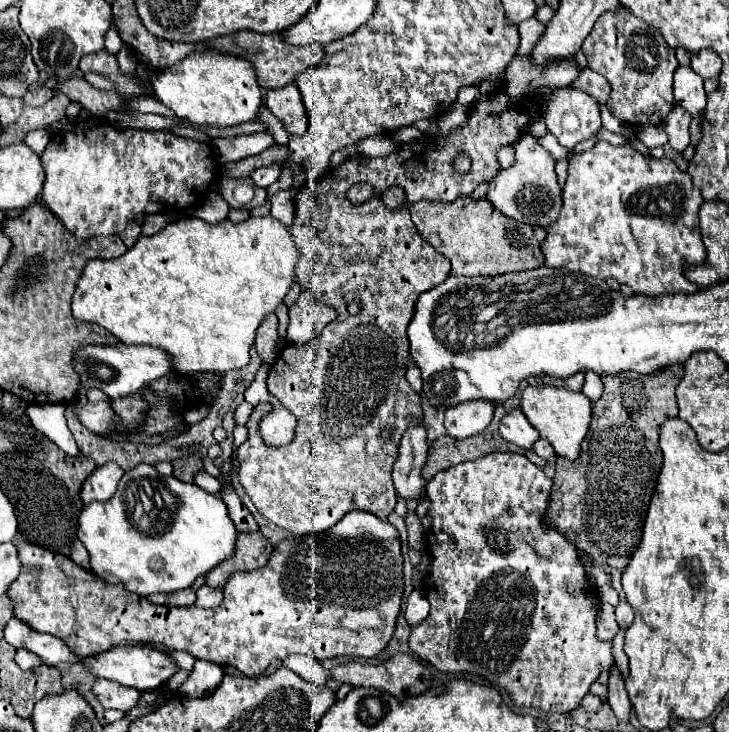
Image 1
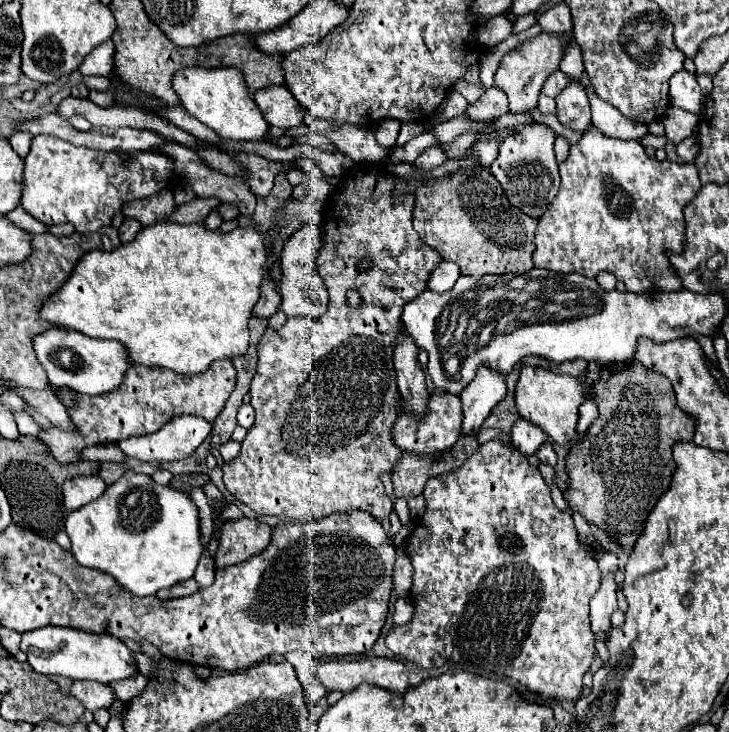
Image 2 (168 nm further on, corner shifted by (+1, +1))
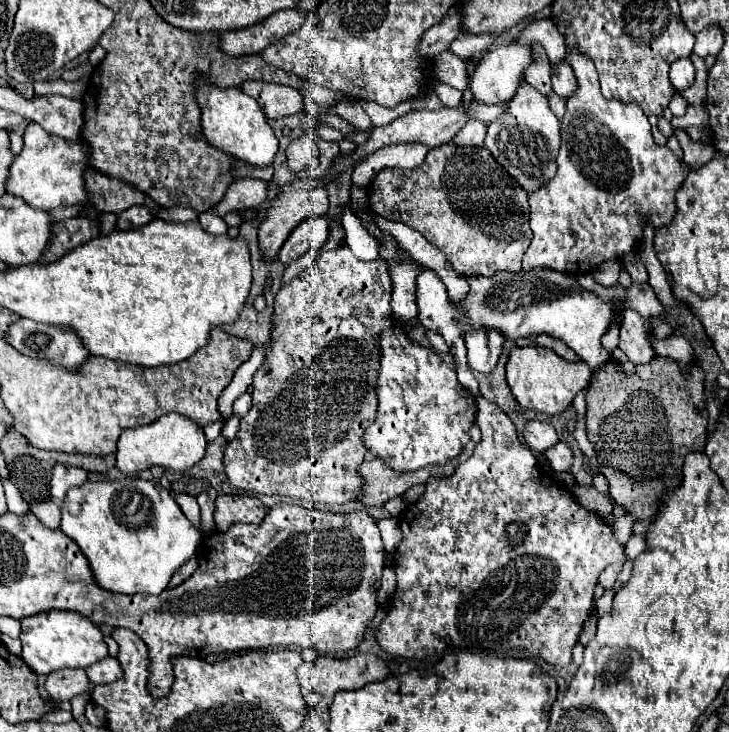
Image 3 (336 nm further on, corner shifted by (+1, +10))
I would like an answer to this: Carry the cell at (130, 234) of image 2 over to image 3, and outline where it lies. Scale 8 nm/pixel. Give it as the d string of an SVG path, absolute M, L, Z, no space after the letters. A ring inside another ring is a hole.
M131 206L131 208L127 208L119 214L117 228L127 230L127 228L133 228L133 226L145 226L151 220L153 220L153 214L147 206Z

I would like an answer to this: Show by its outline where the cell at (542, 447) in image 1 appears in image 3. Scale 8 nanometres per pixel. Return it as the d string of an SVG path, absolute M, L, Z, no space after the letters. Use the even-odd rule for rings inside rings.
M559 442L555 444L551 450L545 452L551 468L555 472L571 472L571 466L573 466L573 452L571 448L565 444L565 442Z

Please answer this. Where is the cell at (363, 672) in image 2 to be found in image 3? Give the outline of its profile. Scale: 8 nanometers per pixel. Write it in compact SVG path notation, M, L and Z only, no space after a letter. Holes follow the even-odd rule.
M321 654L315 662L303 662L297 668L297 680L305 692L317 692L321 696L335 696L337 690L357 690L369 682L379 682L389 676L385 662L373 654L353 654L345 658Z

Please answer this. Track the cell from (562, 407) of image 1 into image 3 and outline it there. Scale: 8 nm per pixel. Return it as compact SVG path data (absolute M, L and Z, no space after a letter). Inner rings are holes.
M515 346L507 360L507 384L523 408L539 410L549 416L561 414L575 398L577 392L587 388L593 370L585 362L567 362L553 350L543 346Z

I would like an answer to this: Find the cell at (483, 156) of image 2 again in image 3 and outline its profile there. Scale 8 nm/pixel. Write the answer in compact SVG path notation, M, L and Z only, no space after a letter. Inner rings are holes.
M471 120L461 128L461 132L457 132L457 136L453 136L453 142L465 146L483 146L485 134L487 134L487 124L479 120Z

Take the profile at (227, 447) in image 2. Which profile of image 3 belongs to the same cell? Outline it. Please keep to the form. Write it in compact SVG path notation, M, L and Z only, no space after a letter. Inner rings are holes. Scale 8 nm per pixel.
M233 414L231 418L225 420L225 424L223 424L223 428L221 428L221 434L223 434L227 440L231 440L231 438L235 438L237 430L239 430L239 418Z

